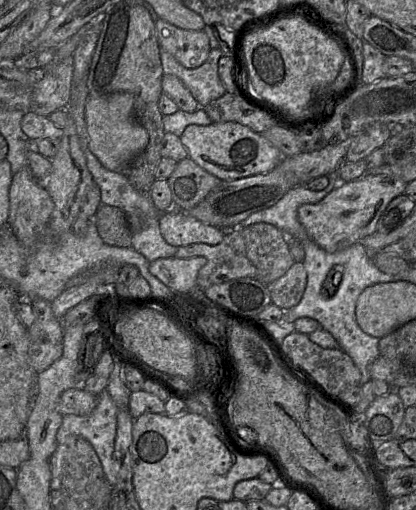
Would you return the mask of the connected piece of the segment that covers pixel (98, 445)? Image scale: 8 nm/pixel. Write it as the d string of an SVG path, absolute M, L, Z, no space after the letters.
M106 390L99 396L96 408L87 416L66 415L57 431L58 444L69 436L77 435L87 440L96 451L107 482L113 486L118 481L119 463L114 459L119 408Z

